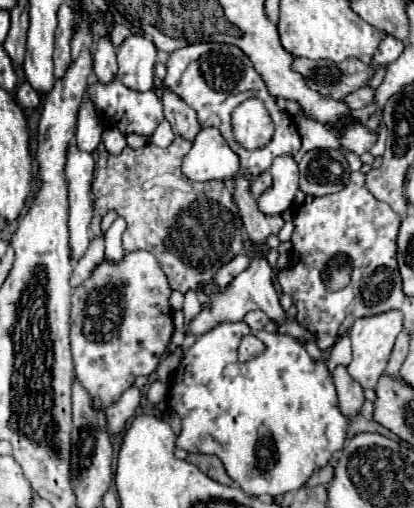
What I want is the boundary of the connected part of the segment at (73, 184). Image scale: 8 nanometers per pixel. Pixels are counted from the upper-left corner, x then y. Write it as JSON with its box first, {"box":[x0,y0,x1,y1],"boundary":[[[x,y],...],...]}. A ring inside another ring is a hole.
{"box":[66,144,94,258],"boundary":[[[76,144],[68,146],[66,154],[66,182],[68,182],[68,198],[70,198],[70,248],[72,258],[82,258],[88,244],[88,224],[94,210],[94,194],[92,194],[92,172],[94,158],[90,152],[80,150]]]}

